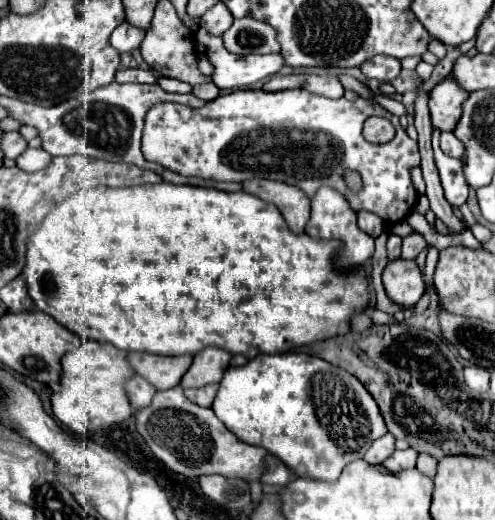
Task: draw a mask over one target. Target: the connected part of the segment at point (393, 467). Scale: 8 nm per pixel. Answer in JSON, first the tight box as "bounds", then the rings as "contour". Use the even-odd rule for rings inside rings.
{"bounds":[384,448,418,472],"contour":[[[412,448],[396,450],[396,452],[384,462],[384,466],[386,466],[390,472],[400,472],[400,470],[406,470],[406,468],[414,468],[414,466],[416,466],[416,458],[418,458],[418,452],[412,450]]]}

